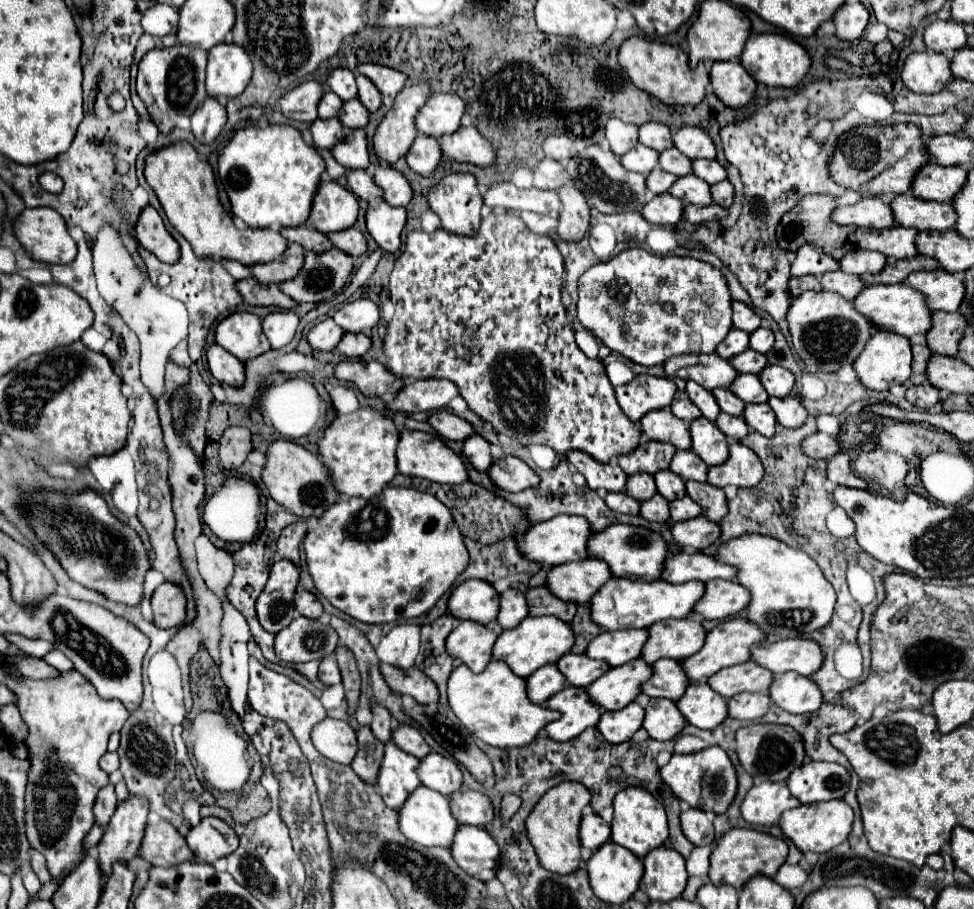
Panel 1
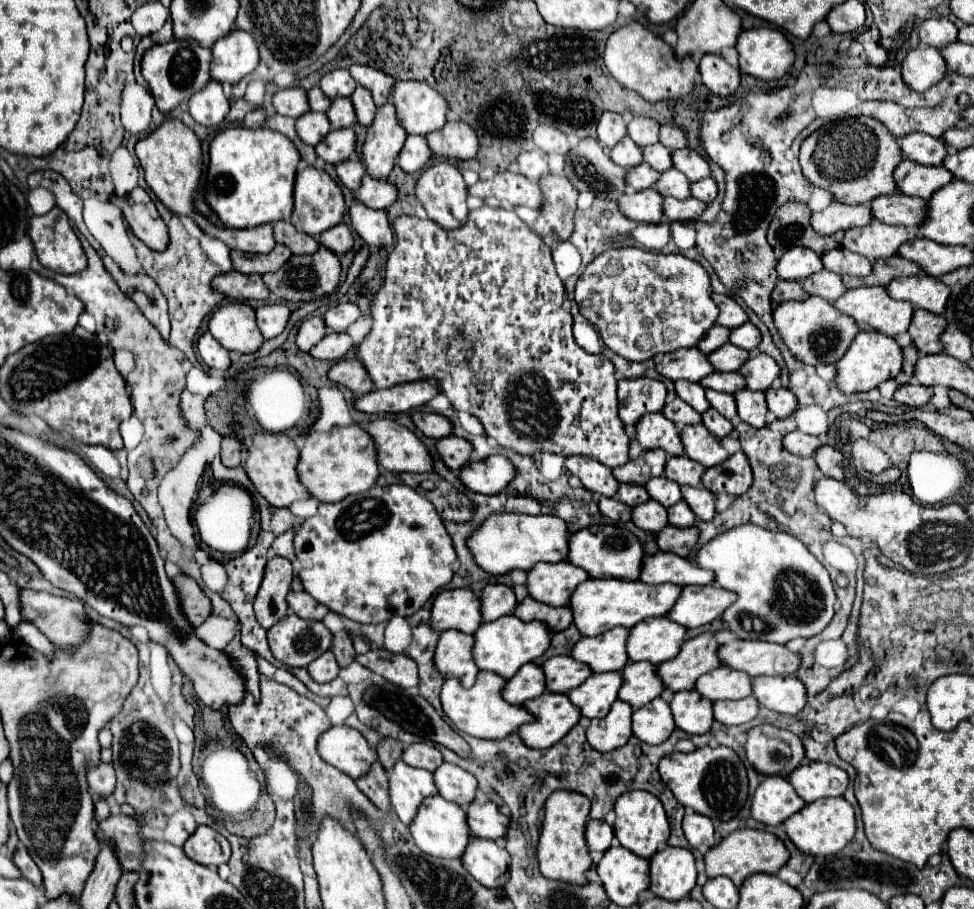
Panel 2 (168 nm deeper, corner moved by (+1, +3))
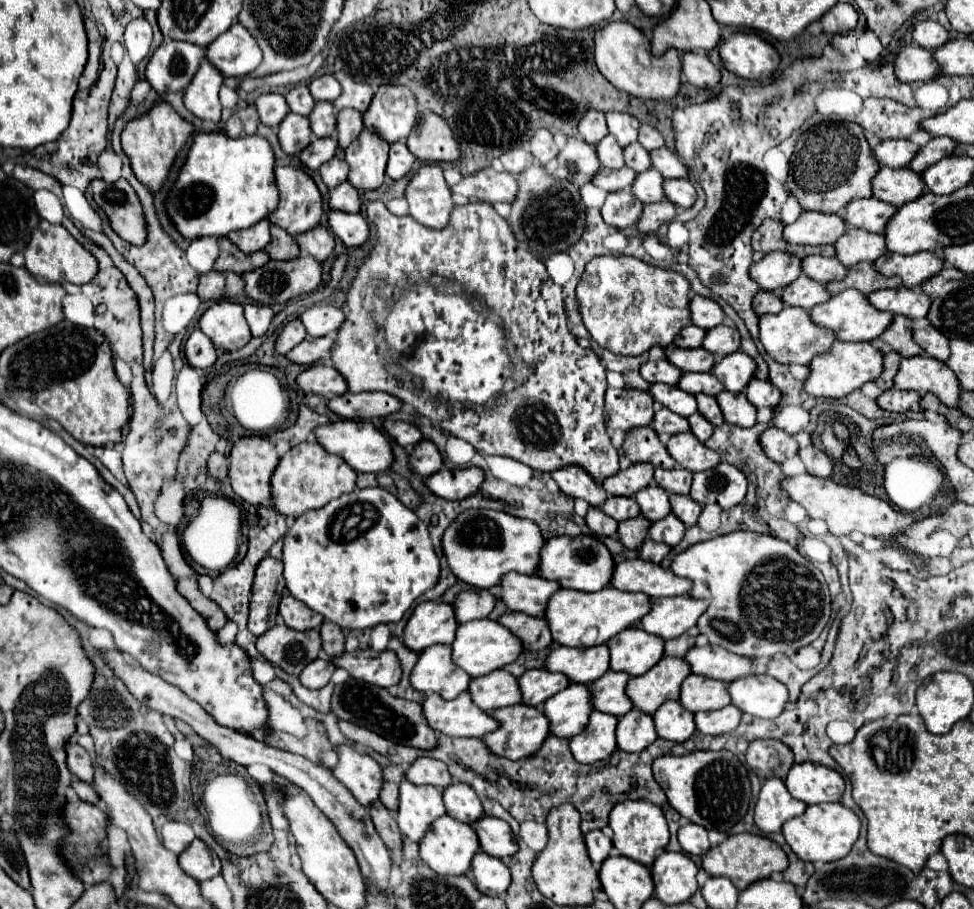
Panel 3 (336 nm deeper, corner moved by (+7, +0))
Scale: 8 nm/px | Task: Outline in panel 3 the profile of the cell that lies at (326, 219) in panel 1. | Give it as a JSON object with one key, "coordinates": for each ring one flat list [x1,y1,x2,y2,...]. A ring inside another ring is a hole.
{"coordinates":[[277,166,275,180,277,180,277,188,279,188,281,200,279,200,277,210,269,216,271,224,283,228,293,238,297,238,297,234,313,230,319,224,321,216,323,216,323,198,321,198,321,192,319,192,317,184,313,182,313,178,303,168]]}

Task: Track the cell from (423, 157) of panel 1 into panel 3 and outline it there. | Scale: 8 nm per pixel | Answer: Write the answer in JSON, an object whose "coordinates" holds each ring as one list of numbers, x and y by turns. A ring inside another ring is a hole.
{"coordinates":[[393,142,389,150,389,164,387,164,387,176,393,180,403,178,411,172,415,162,415,156,409,152,405,142]]}

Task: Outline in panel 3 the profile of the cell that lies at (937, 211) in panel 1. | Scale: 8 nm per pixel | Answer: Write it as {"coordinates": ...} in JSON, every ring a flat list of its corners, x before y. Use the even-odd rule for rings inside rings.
{"coordinates":[[867,198,867,200,853,200,847,206,845,212,845,222,849,226,855,228,863,228,875,234,883,234,885,232,885,222,889,222,889,218,893,218,893,214,899,208,889,206,887,202,881,202,877,198]]}

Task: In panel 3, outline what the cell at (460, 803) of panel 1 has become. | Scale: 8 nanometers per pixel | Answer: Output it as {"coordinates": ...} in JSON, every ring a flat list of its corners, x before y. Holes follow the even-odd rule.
{"coordinates":[[481,816,479,822,473,822,471,826,479,838,483,852,497,858,507,858,509,854,517,852,519,846,511,844,513,838,511,838,511,828,507,822,499,818,491,818,491,816]]}

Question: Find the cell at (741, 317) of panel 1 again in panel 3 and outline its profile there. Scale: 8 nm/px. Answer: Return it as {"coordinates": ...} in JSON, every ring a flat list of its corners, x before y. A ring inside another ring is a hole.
{"coordinates":[[693,296,691,300,691,322,699,328,711,330,713,326,719,326,725,322,725,312,723,308,705,296]]}

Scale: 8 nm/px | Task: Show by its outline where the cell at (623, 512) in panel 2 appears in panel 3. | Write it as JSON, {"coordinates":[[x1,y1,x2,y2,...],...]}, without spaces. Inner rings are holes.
{"coordinates":[[591,506,585,520,587,520,587,526,599,536,615,536,617,534,617,522,613,522,613,518,609,518,601,508]]}

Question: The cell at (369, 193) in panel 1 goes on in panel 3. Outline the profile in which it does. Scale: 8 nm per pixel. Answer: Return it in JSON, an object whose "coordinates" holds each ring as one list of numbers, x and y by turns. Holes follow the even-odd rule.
{"coordinates":[[335,156,335,158,329,160,327,164,323,164,323,166,319,168,319,172,321,172,323,182,325,182,329,188,333,188,333,186,339,186,341,182,347,180,349,166,347,166,345,160,341,160,341,158]]}

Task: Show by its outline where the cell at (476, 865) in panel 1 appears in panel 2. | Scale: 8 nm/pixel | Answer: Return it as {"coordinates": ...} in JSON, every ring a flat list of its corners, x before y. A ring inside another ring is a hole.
{"coordinates":[[471,837,471,847,463,855,463,867,483,887,505,887,509,881,509,853,489,839]]}

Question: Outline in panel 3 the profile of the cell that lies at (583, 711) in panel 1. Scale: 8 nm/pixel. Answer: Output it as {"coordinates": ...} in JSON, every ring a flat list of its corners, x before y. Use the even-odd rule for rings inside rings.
{"coordinates":[[515,704,515,706,505,706,493,712,495,720,501,722,501,726,487,734,483,738,483,742,489,746,489,750,493,750,497,756,505,756,509,760,519,760,519,758,527,758,531,754,535,754,541,744,545,742,545,738,549,736,549,718,545,718,545,712,537,706,525,706,525,704]]}

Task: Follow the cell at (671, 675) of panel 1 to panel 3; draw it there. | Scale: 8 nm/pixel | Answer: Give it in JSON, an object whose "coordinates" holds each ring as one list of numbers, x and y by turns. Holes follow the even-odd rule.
{"coordinates":[[607,670,605,676,595,680,591,684,593,688,593,706,595,710,613,714,613,716,623,716,629,710,633,710,633,700,627,696,627,682,631,680,629,674,625,672,613,672]]}

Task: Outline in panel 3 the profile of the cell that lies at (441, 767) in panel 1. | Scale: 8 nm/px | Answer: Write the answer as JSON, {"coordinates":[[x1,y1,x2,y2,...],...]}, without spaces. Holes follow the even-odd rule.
{"coordinates":[[463,782,449,784,443,790,443,802,445,802,447,814,465,822,465,824,475,822,483,814,479,796,475,794,475,790,469,784,463,784]]}

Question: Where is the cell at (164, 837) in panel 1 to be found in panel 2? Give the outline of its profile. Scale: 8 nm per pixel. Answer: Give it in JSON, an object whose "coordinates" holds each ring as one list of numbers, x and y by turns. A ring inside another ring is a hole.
{"coordinates":[[109,815,99,821,99,833,103,841,113,847,117,861,127,871,139,871,141,867,141,839,137,837,137,819,125,815]]}

